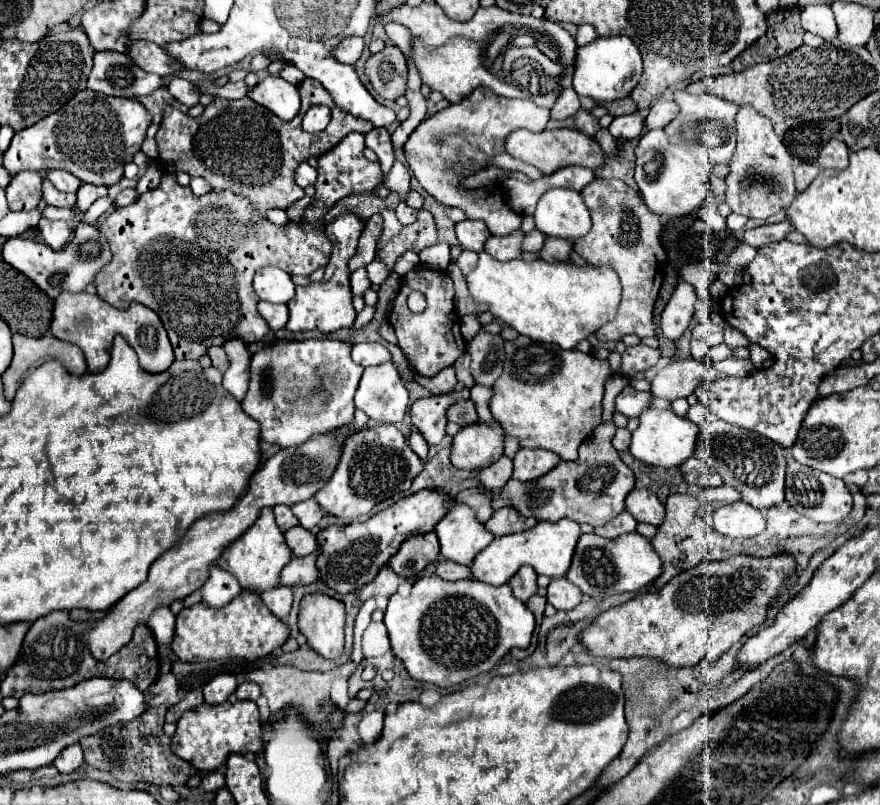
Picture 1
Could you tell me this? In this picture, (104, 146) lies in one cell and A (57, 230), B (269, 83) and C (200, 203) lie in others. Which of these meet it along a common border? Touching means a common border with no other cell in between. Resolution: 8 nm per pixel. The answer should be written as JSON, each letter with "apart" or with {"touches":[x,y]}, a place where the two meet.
{"A":"apart","B":"apart","C":"apart"}

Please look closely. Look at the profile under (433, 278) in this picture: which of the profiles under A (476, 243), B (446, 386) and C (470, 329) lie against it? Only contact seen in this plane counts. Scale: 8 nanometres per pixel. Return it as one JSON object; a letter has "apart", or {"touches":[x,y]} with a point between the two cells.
{"A":"apart","B":{"touches":[434,374]},"C":{"touches":[460,330]}}

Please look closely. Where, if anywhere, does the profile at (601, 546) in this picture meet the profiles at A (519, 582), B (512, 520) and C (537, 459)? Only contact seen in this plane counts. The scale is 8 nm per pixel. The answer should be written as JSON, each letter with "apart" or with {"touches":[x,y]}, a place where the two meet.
{"A":"apart","B":"apart","C":"apart"}

